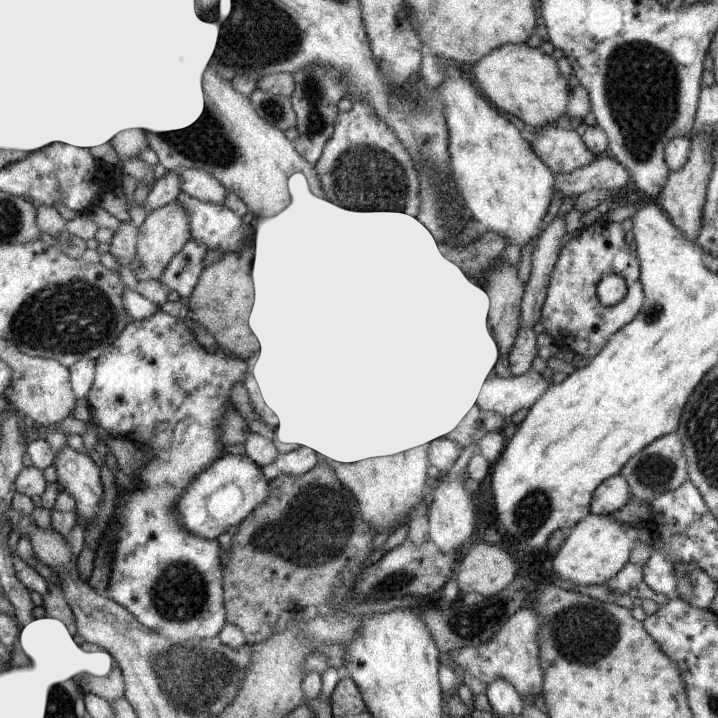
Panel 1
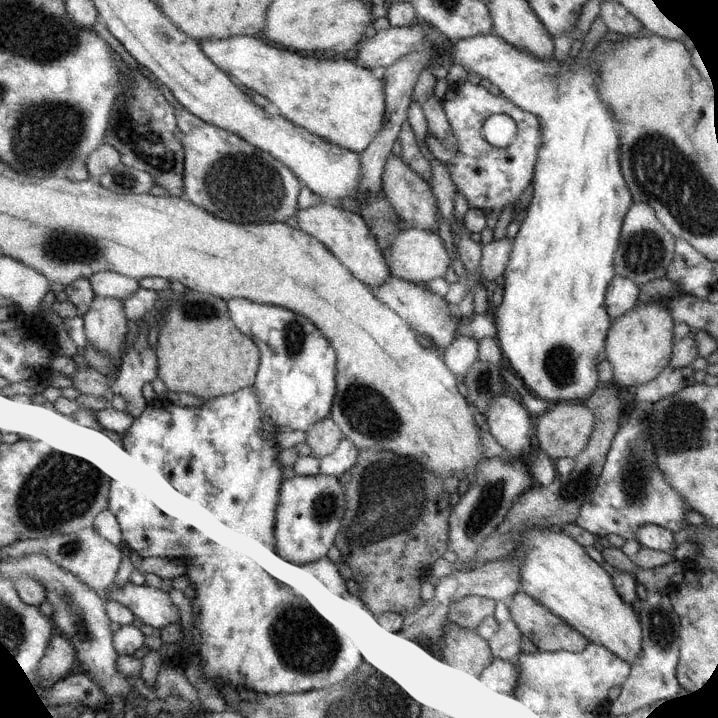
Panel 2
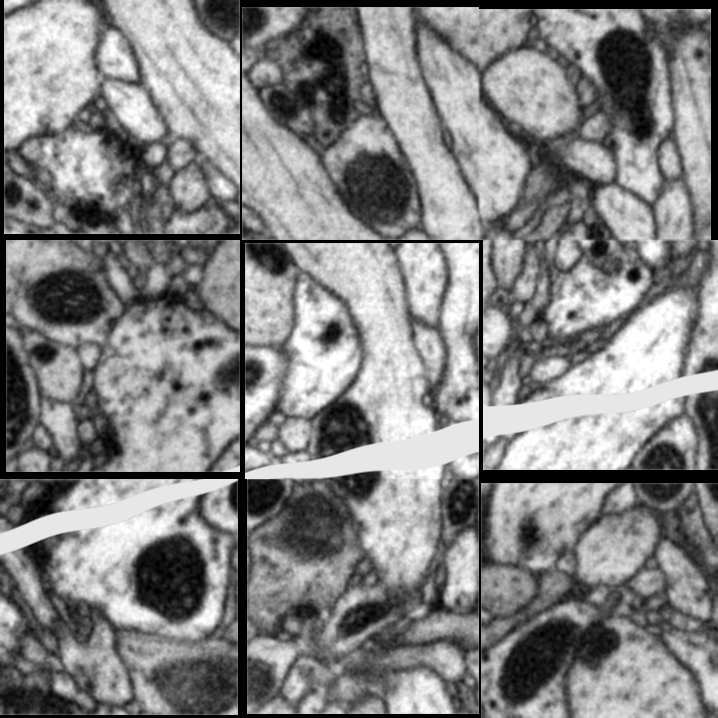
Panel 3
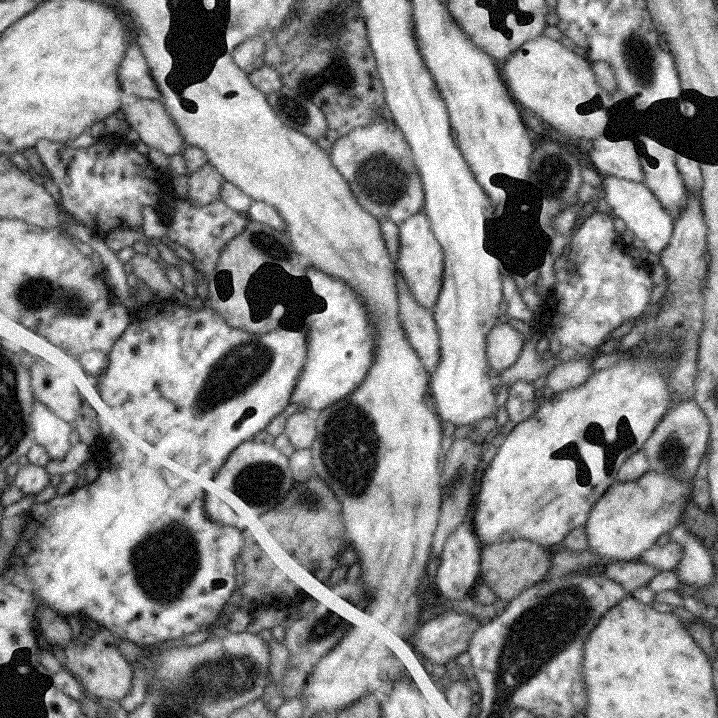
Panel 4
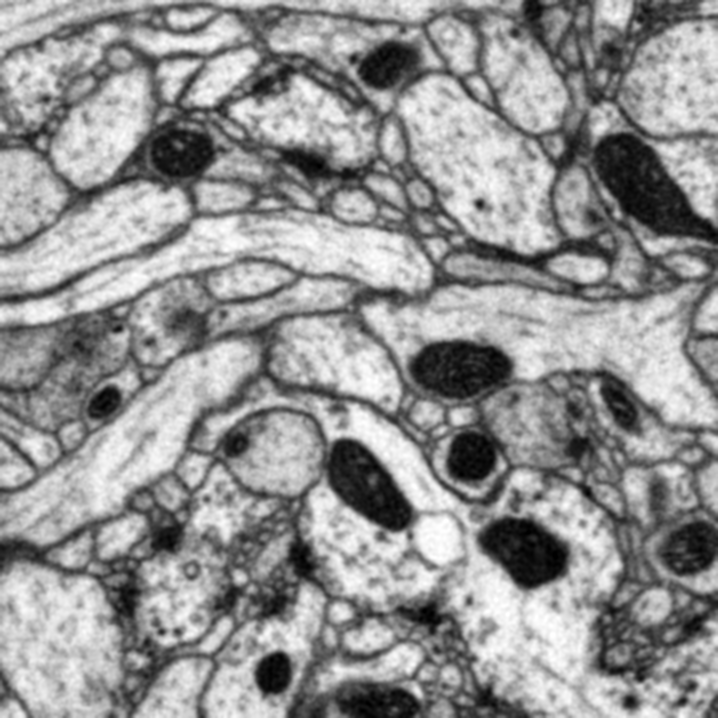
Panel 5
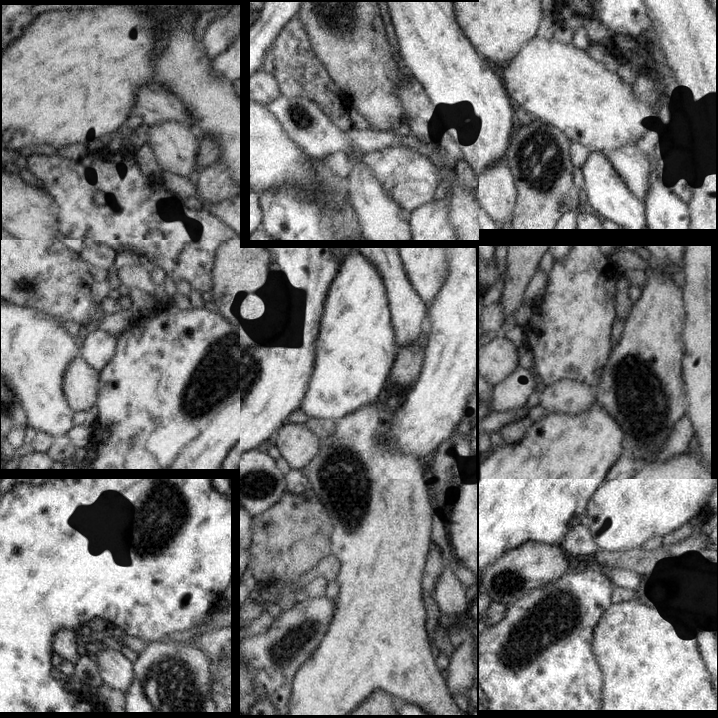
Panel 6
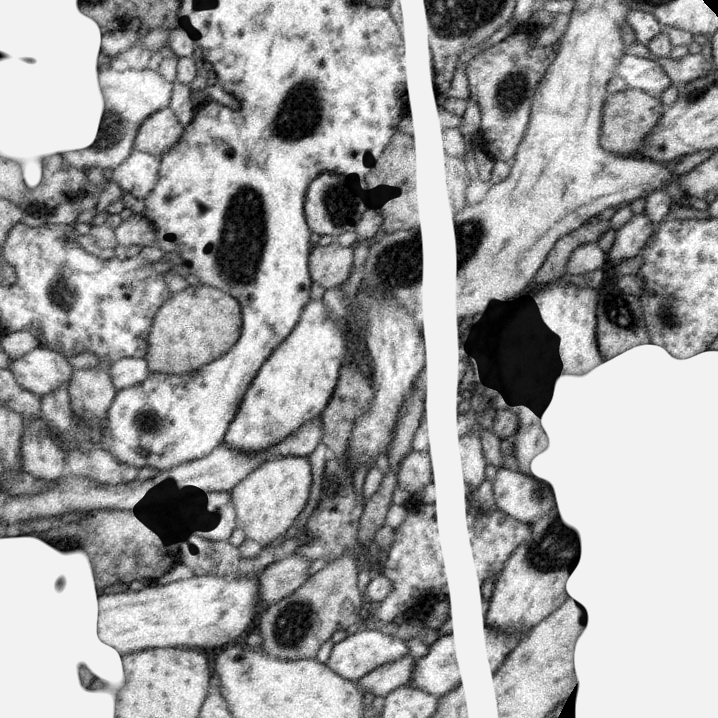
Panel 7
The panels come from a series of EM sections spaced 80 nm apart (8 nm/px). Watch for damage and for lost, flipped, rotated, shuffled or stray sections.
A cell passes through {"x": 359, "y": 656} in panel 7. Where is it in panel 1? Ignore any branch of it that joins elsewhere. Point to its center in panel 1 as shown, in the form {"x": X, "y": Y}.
{"x": 581, "y": 432}

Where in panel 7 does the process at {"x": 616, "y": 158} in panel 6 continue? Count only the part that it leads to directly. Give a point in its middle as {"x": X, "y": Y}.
{"x": 383, "y": 681}

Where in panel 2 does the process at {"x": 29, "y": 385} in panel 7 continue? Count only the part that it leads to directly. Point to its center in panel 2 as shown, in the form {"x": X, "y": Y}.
{"x": 11, "y": 277}

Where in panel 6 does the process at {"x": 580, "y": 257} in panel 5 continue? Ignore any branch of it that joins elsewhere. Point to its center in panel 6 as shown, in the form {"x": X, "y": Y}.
{"x": 449, "y": 593}

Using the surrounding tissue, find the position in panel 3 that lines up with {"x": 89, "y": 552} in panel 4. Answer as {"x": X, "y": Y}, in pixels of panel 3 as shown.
{"x": 91, "y": 556}

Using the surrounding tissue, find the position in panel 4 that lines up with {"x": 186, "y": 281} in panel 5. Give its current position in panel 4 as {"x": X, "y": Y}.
{"x": 421, "y": 185}

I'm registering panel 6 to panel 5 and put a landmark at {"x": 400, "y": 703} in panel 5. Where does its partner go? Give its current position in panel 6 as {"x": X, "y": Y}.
{"x": 7, "y": 417}

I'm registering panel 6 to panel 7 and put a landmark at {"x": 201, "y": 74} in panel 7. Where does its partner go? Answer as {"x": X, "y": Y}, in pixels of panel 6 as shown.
{"x": 73, "y": 457}

